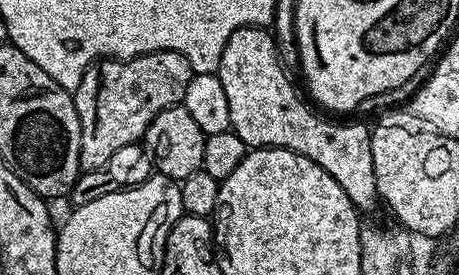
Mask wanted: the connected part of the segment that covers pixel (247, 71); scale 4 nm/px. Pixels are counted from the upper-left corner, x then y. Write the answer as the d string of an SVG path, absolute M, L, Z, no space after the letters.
M243 26L225 44L225 52L221 56L218 76L225 87L225 97L229 99L229 120L231 129L248 148L266 148L276 146L282 150L292 150L325 168L341 188L345 188L345 196L354 204L356 210L366 212L375 205L380 205L379 189L375 183L373 172L373 148L371 147L371 130L359 122L326 122L318 118L301 99L295 98L295 90L279 63L279 54L275 51L275 42L267 35L266 29L257 26Z

